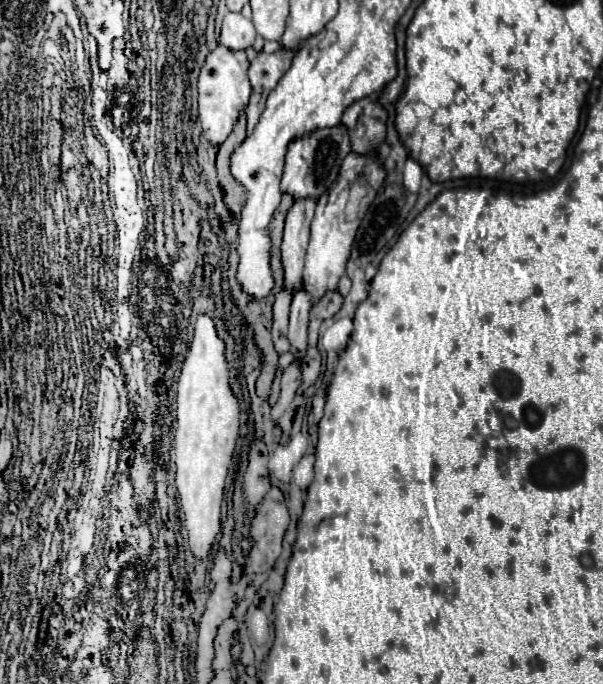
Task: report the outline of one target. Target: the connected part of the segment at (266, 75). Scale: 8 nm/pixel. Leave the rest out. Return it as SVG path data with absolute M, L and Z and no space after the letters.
M279 49L271 55L267 53L257 53L257 57L251 61L247 77L251 81L251 99L247 105L247 133L253 131L253 127L259 121L261 111L265 109L265 99L271 93L271 89L275 89L275 85L279 83L279 79L283 77L283 73L291 67L291 59L293 59L293 51L285 51Z

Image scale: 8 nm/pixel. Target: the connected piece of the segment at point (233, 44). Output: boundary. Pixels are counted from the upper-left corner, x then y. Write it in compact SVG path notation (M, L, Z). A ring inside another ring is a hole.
M227 13L223 19L219 43L233 51L243 51L253 45L255 35L257 33L251 19L245 19L241 13Z

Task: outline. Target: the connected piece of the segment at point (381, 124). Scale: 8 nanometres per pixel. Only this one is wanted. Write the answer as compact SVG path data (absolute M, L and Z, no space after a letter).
M371 97L359 99L349 105L341 117L341 123L349 131L353 153L375 153L385 139L387 111Z

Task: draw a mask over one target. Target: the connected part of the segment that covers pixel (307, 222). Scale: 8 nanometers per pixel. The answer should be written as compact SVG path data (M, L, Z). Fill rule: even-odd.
M299 199L287 213L283 233L283 265L285 265L285 287L293 295L301 289L303 257L309 245L309 227L313 221L315 201Z

